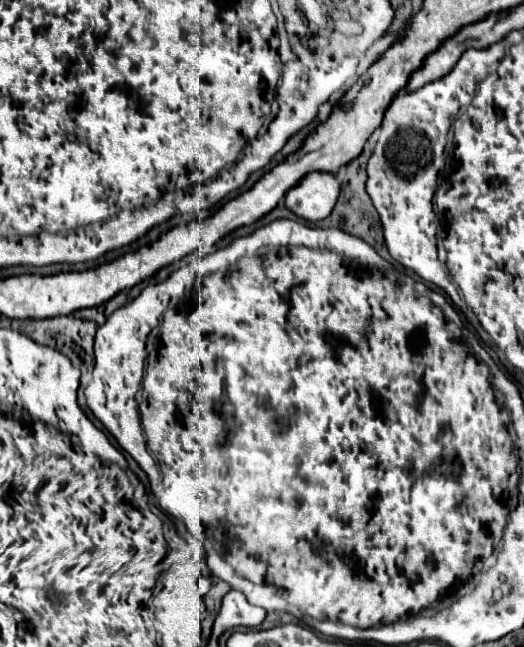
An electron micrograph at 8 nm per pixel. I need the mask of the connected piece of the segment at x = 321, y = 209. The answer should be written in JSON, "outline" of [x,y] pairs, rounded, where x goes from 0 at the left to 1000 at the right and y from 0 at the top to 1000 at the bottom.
{"outline":[[[595,266],[584,269],[546,300],[546,318],[588,343],[607,343],[630,334],[649,303],[649,281],[641,269]]]}

